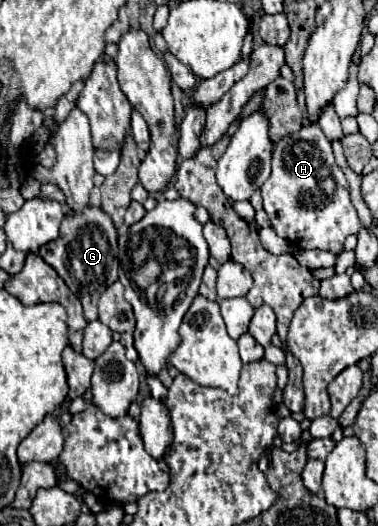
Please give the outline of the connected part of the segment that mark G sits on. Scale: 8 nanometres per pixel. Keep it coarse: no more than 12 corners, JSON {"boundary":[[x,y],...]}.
{"boundary":[[99,207],[61,221],[39,255],[87,321],[117,281],[117,229]]}

